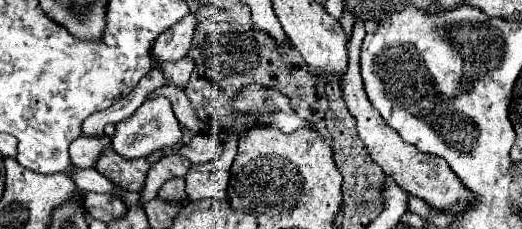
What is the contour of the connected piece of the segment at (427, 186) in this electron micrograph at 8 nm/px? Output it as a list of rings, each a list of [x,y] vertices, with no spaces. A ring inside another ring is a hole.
[[[355,21],[355,29],[353,29],[353,37],[349,41],[349,71],[341,77],[341,87],[343,87],[343,99],[347,103],[347,109],[351,111],[351,115],[357,121],[357,133],[361,137],[361,141],[367,145],[373,161],[393,179],[399,183],[399,187],[403,191],[407,191],[413,197],[423,199],[427,205],[435,207],[437,211],[447,211],[453,205],[461,203],[463,209],[473,207],[473,195],[467,191],[467,187],[457,179],[457,175],[453,173],[451,167],[447,167],[447,161],[435,155],[427,155],[417,151],[413,145],[405,143],[401,139],[401,135],[397,135],[387,123],[385,119],[381,119],[381,115],[377,115],[377,111],[373,109],[373,105],[369,103],[365,91],[363,91],[363,79],[357,73],[357,47],[361,45],[365,35],[365,29],[361,23]]]

